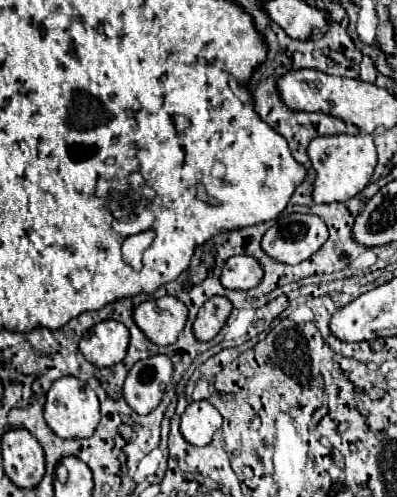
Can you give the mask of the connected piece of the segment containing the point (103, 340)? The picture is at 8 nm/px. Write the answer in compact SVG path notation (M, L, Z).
M105 320L91 328L87 336L81 338L81 354L95 366L105 368L121 362L127 356L129 332L117 320Z

